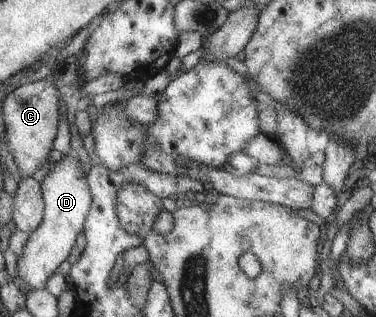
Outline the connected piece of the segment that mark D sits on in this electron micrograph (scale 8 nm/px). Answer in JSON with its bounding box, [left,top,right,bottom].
[16,153,91,292]

